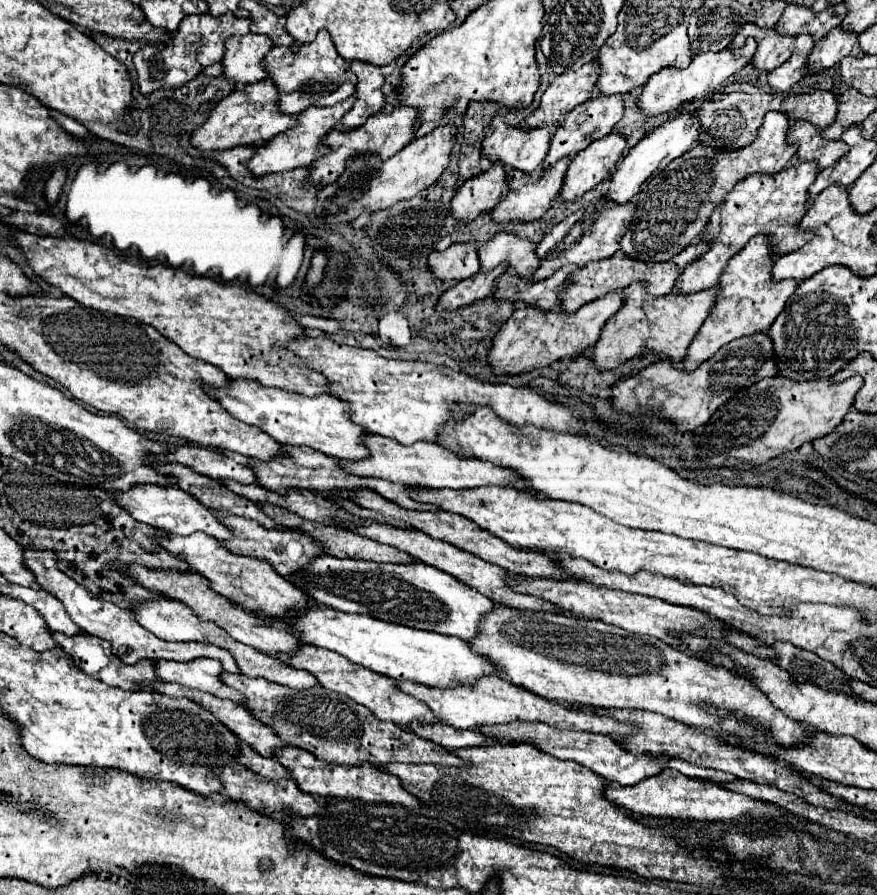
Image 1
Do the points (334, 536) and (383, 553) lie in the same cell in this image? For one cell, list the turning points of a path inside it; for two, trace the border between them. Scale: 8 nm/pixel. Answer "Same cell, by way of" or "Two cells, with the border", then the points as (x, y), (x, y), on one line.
Same cell, by way of (358, 545)

